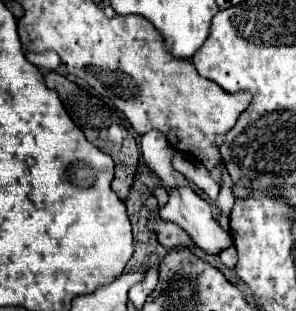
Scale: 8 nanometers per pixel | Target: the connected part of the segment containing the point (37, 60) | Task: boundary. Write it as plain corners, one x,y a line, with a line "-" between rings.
44,51
44,53
26,53
26,57
28,57
28,61
32,61
44,73
50,73
60,65
60,57
56,53
48,53
48,51

